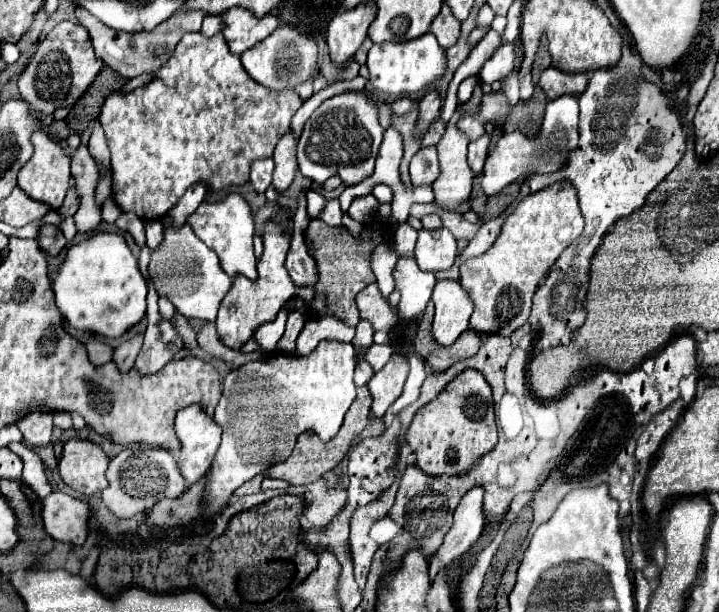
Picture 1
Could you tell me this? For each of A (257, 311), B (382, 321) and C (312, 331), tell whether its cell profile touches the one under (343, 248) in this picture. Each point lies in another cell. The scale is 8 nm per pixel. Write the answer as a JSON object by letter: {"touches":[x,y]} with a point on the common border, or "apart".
{"A":{"touches":[314,295]},"B":{"touches":[355,298]},"C":{"touches":[336,318]}}

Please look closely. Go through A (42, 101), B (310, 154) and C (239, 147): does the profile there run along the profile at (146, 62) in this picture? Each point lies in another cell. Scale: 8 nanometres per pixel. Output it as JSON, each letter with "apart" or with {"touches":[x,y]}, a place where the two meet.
{"A":{"touches":[91,43]},"B":"apart","C":{"touches":[174,48]}}

